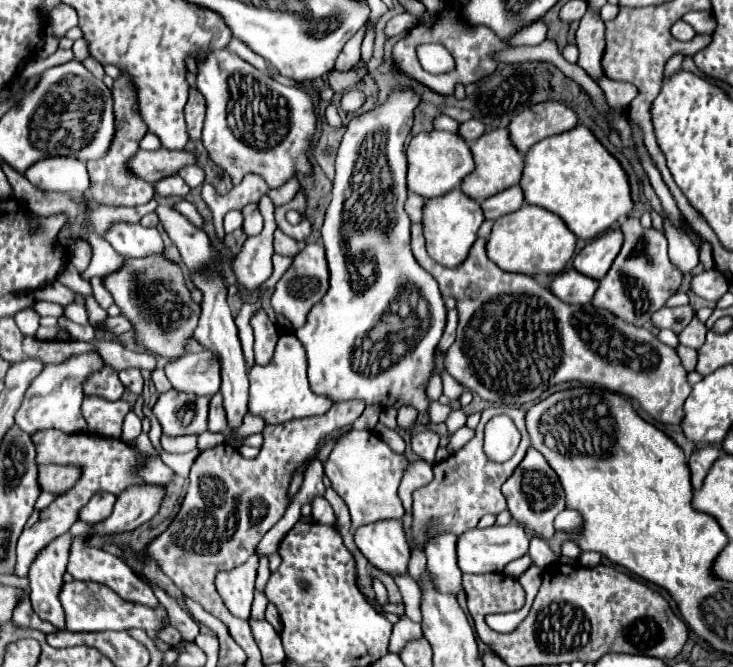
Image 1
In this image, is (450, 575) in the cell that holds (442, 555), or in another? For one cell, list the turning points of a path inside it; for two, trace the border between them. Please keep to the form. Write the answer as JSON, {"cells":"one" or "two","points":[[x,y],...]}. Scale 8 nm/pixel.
{"cells":"one","points":[[447,564]]}

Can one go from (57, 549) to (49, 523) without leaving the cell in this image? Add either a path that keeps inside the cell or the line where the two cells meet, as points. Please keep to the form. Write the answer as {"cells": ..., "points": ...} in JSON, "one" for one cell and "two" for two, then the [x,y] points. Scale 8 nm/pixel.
{"cells":"two","points":[[27,576],[31,563],[34,562],[36,556],[53,539],[69,533]]}

